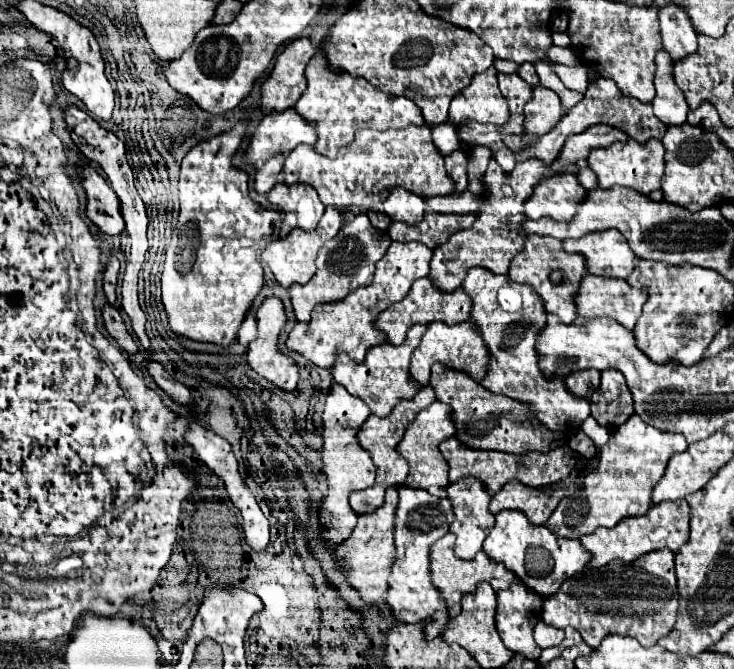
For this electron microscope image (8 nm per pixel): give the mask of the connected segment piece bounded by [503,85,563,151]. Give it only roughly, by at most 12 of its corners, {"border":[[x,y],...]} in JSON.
{"border":[[537,85],[525,105],[521,135],[503,142],[519,151],[563,117],[555,91]]}

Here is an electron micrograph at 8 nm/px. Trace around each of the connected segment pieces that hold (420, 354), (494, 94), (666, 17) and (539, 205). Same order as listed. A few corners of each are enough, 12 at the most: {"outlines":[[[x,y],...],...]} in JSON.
{"outlines":[[[469,321],[431,323],[411,355],[411,379],[425,387],[437,361],[479,383],[487,347]],[[495,67],[451,101],[449,121],[505,125],[507,101]],[[679,7],[659,9],[673,63],[697,51],[697,33]],[[569,171],[543,177],[525,217],[571,219],[587,191]]]}

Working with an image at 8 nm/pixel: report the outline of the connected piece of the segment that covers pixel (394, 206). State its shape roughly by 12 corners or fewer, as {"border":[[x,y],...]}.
{"border":[[391,187],[383,213],[409,225],[423,219],[425,201]]}

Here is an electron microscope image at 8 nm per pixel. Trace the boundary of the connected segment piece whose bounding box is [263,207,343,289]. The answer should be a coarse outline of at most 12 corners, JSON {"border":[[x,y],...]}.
{"border":[[327,207],[317,229],[271,241],[263,261],[281,287],[307,283],[315,259],[339,229]]}

